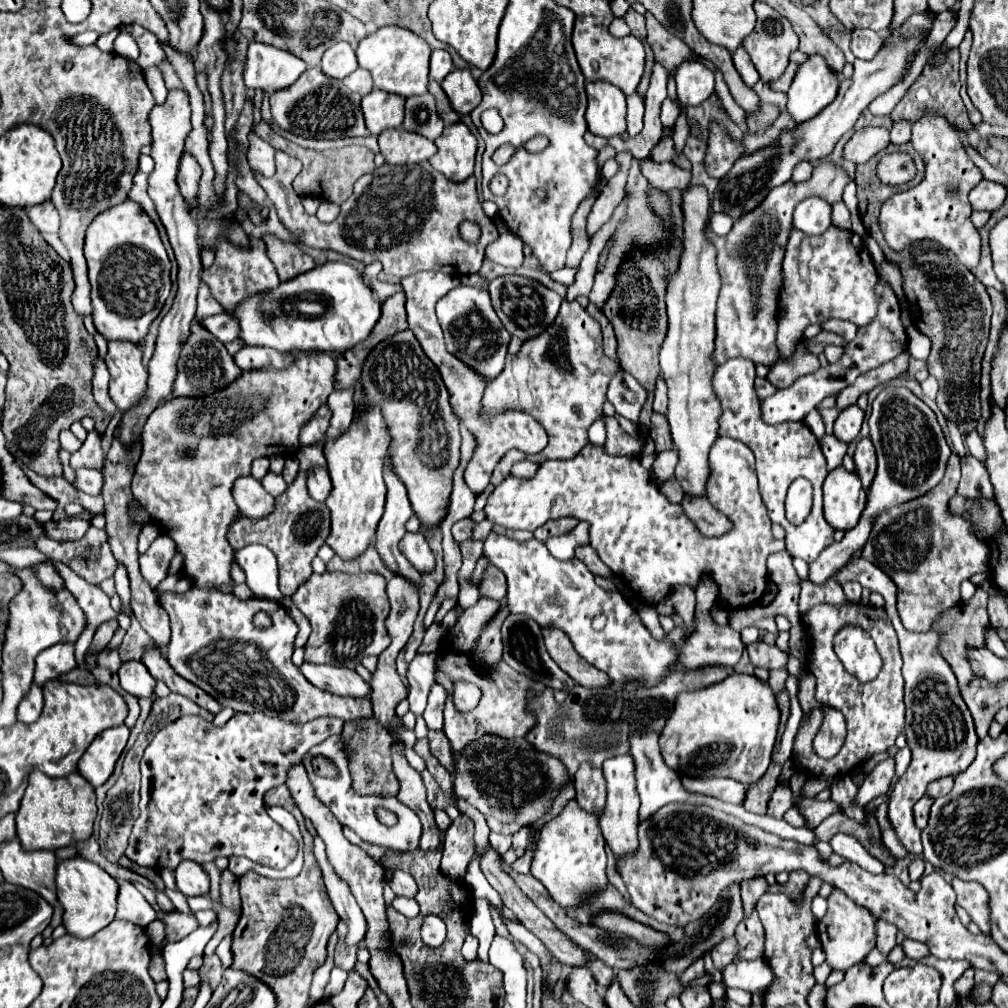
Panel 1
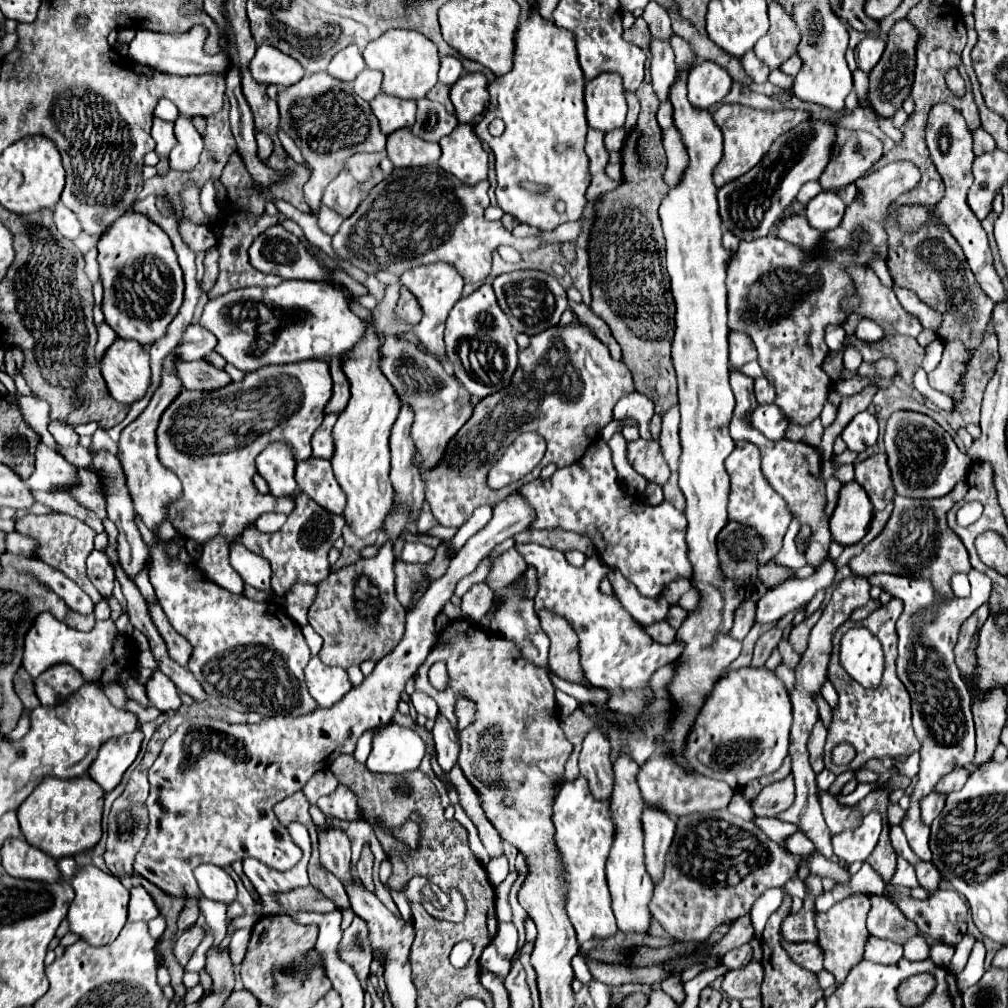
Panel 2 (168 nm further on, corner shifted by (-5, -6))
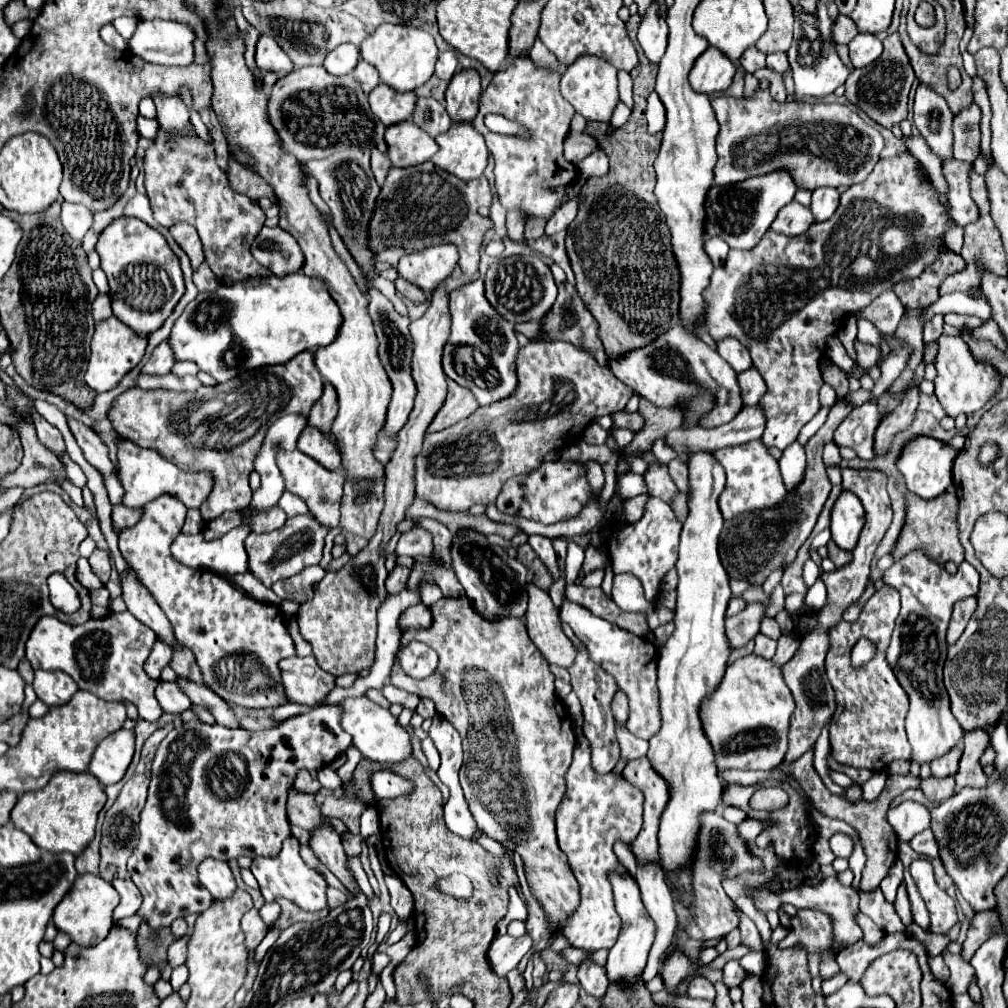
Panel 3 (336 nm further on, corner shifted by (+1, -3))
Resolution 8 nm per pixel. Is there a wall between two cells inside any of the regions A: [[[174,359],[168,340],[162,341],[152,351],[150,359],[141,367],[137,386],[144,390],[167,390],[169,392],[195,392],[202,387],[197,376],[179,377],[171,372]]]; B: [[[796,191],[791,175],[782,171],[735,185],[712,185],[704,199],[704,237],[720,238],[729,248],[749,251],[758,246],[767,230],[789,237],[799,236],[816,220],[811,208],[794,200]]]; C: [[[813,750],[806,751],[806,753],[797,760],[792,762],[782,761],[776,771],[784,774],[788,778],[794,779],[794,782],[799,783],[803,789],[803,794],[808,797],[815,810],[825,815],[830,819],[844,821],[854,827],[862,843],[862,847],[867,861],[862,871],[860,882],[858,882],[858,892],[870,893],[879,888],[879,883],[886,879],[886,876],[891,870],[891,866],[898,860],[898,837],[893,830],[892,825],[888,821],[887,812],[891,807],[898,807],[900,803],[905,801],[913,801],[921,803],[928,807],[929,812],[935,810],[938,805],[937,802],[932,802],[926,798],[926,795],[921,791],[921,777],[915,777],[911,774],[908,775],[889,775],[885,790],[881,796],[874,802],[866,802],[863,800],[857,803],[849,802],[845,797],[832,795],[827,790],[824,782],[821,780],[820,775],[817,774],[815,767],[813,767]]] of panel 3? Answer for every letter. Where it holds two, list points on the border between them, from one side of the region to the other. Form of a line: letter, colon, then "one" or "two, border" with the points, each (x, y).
A: two, border (170, 372), (164, 374), (141, 374)
B: two, border (793, 200), (788, 202), (775, 215), (769, 227), (770, 229)
C: two, border (919, 788), (904, 790), (890, 803), (891, 806)

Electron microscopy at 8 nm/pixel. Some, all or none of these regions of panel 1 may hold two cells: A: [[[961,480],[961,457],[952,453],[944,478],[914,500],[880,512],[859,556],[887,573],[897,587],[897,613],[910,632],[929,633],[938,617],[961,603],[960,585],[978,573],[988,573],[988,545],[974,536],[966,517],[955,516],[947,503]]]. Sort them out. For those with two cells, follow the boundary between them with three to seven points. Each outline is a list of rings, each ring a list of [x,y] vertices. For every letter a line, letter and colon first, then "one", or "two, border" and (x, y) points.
A: one

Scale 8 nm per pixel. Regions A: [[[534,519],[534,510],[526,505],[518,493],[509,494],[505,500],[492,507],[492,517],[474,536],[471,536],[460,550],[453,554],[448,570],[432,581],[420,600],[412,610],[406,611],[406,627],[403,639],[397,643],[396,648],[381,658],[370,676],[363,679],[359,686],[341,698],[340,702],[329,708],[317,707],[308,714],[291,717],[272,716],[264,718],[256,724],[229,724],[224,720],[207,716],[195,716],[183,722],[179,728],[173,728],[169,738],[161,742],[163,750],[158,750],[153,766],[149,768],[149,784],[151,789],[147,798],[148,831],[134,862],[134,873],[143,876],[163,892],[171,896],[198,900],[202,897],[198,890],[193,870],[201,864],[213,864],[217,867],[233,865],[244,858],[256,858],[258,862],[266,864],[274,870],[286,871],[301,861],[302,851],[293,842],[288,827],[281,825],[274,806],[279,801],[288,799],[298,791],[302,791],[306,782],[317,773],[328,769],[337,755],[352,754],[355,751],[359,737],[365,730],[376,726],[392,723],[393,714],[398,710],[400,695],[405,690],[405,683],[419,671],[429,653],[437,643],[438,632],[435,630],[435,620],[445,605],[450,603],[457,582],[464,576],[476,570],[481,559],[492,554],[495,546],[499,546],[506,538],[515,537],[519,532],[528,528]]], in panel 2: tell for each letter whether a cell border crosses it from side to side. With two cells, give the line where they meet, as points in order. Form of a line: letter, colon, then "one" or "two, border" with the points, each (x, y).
A: one

